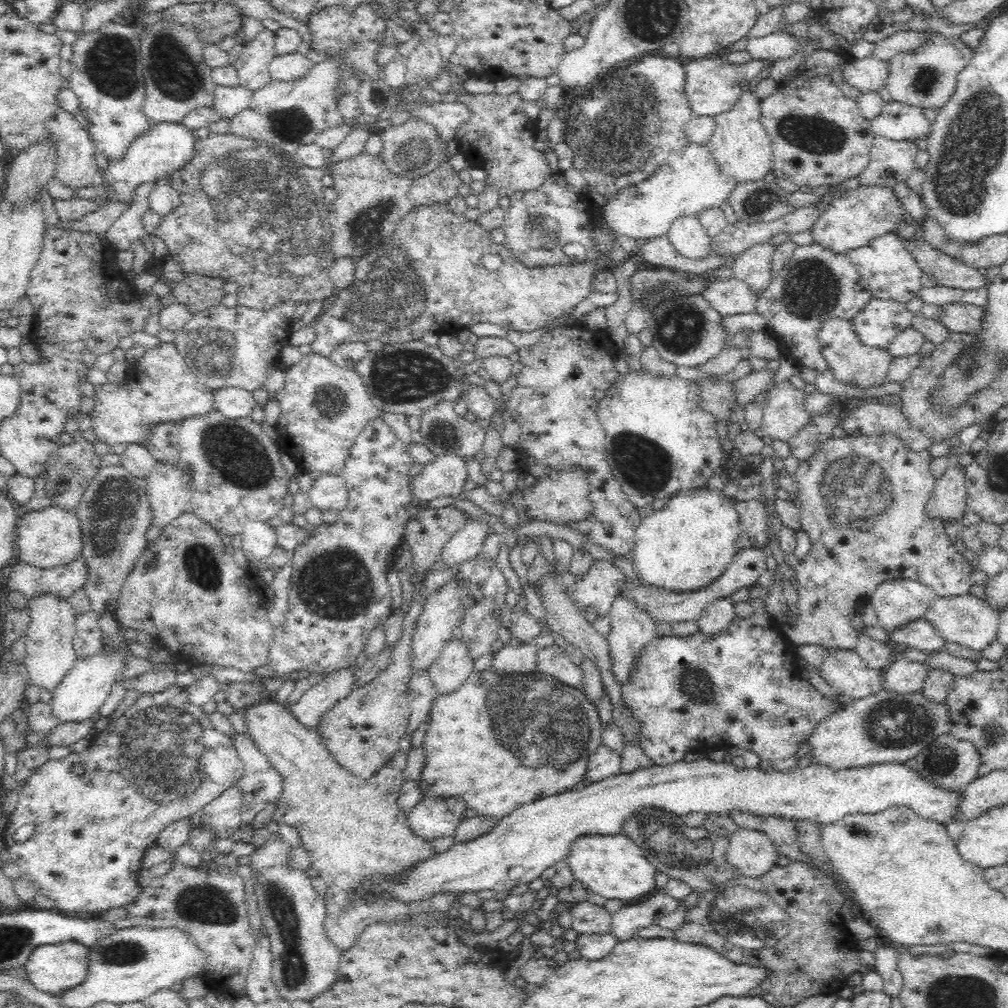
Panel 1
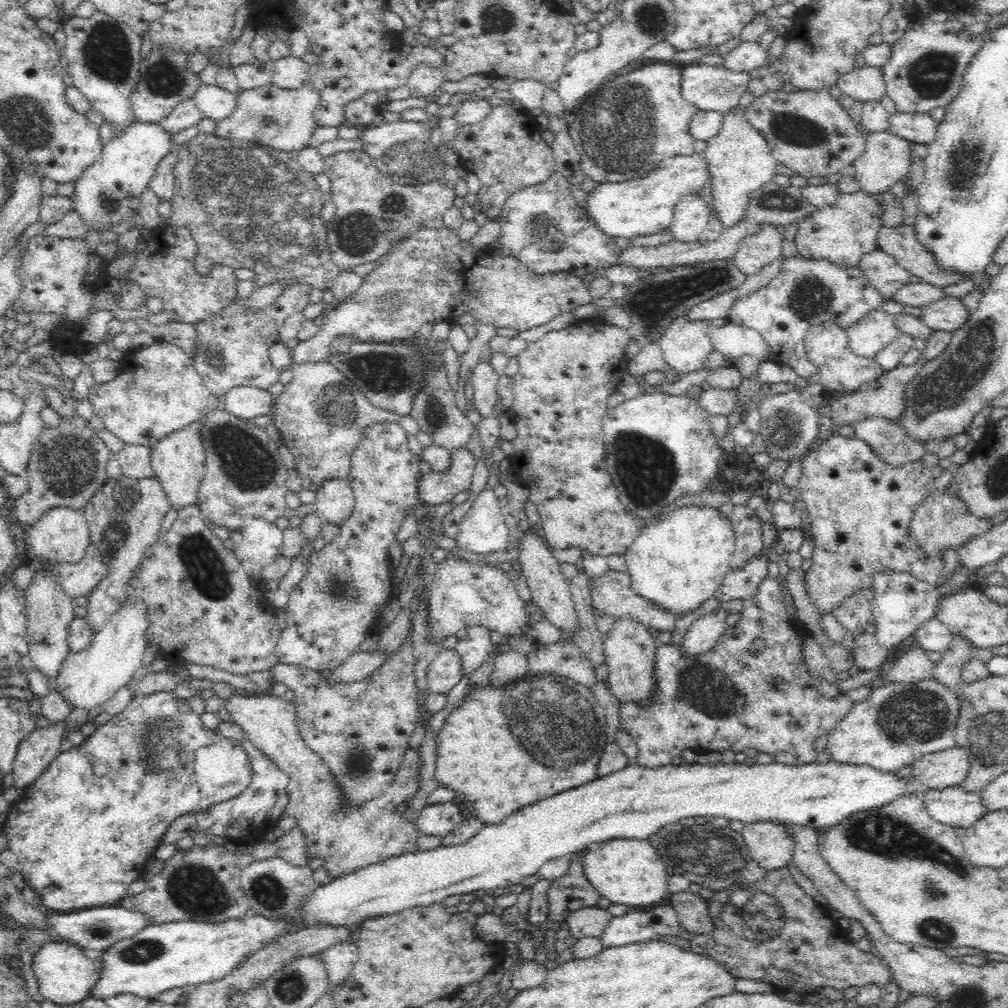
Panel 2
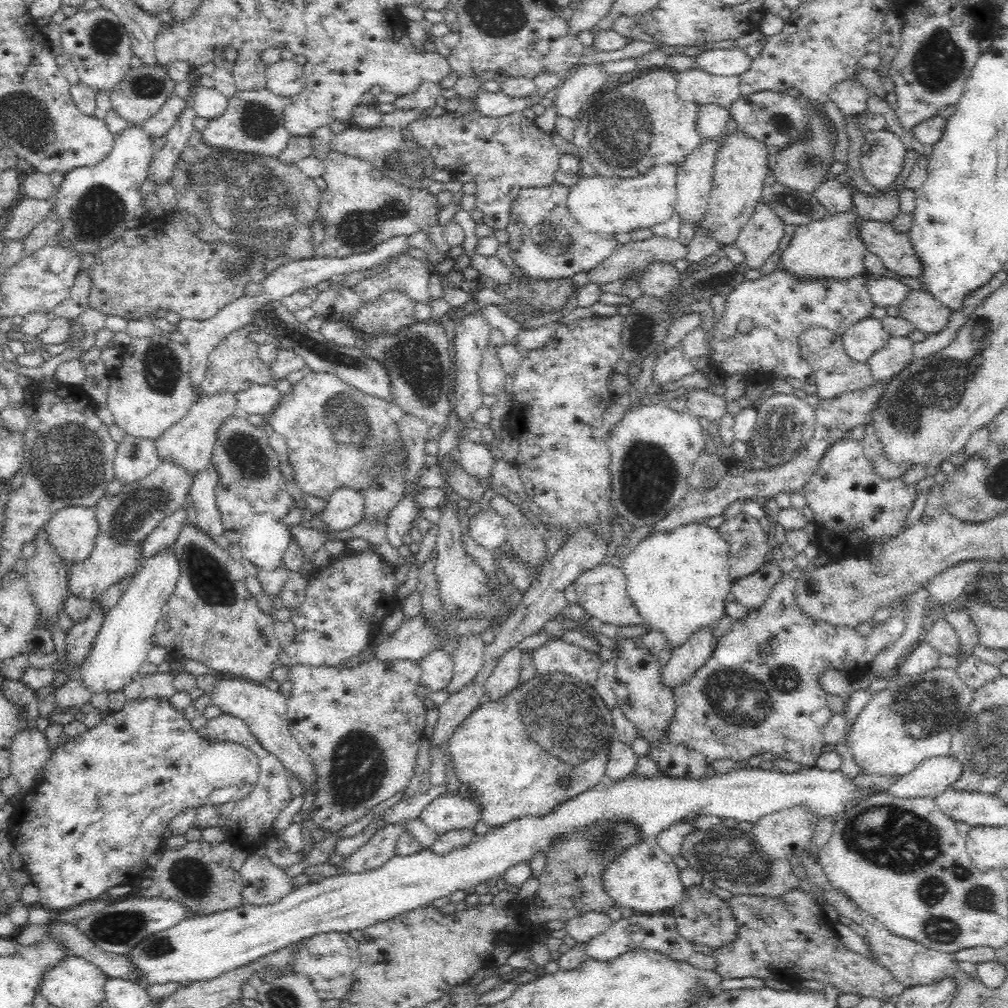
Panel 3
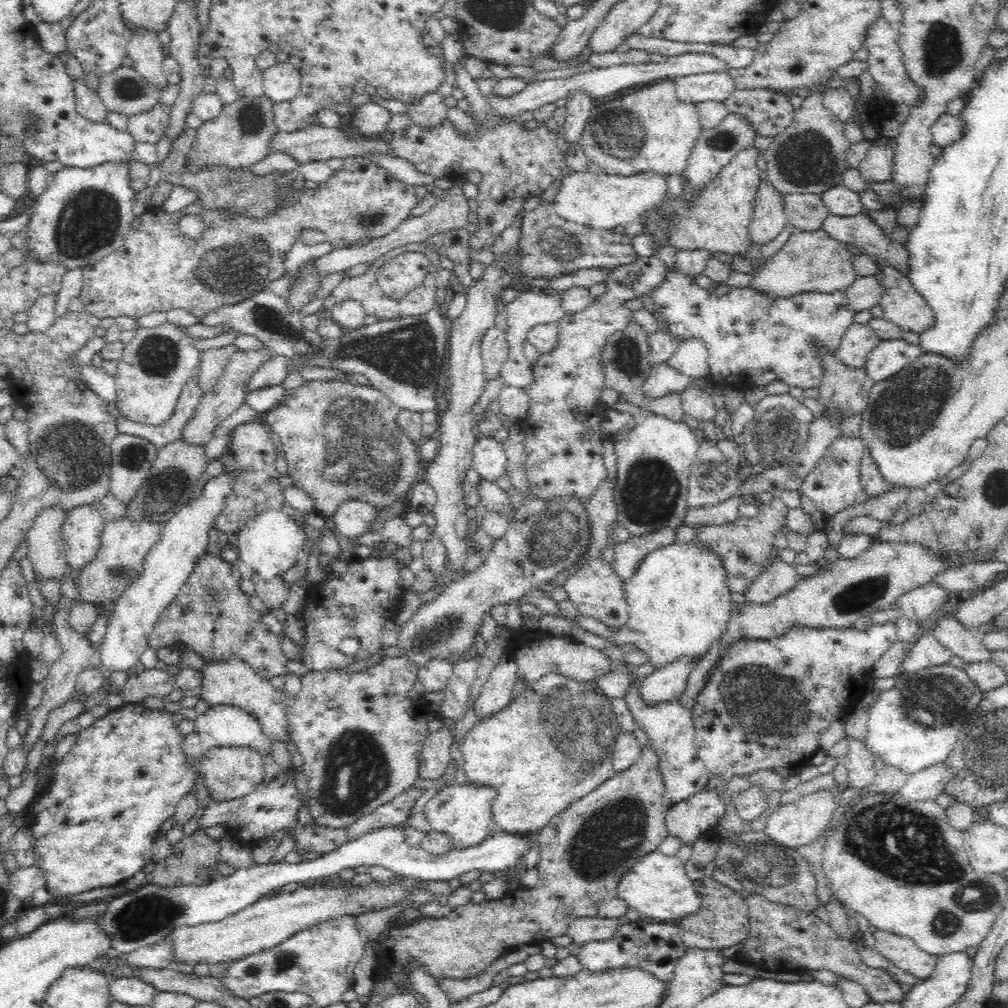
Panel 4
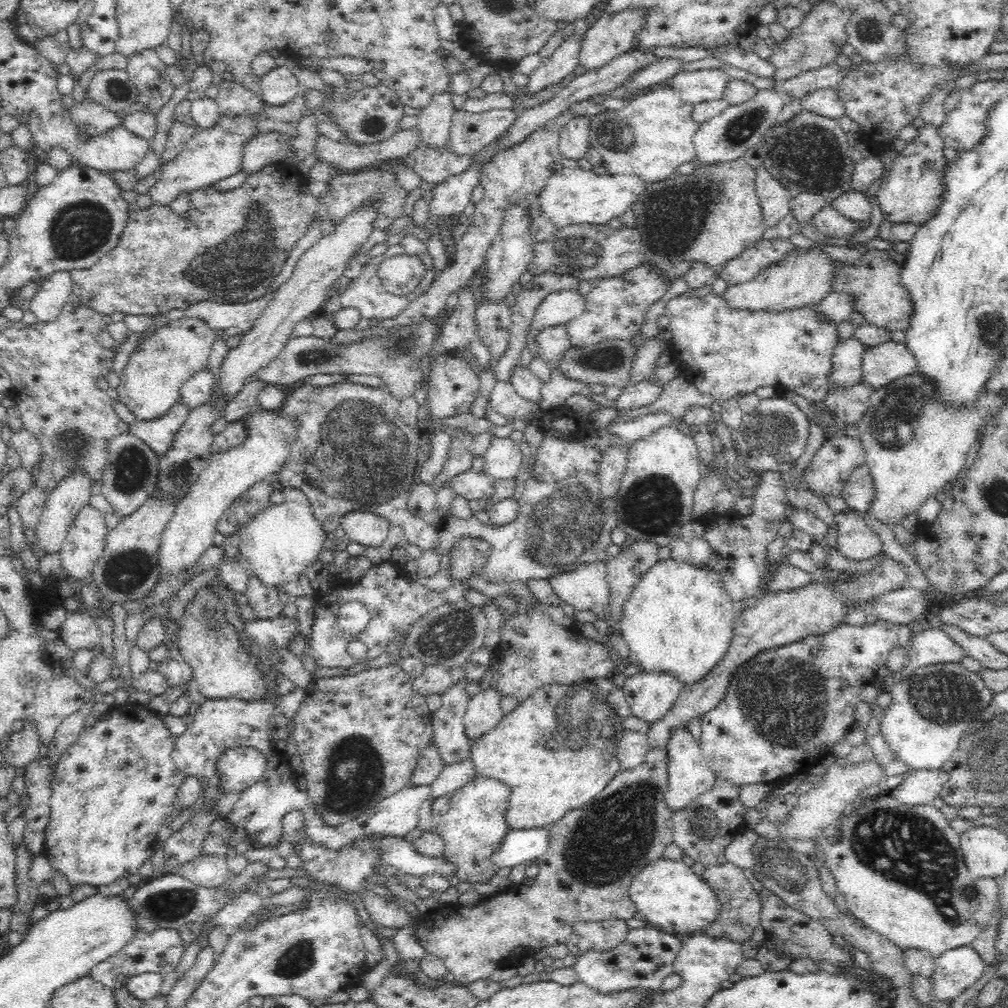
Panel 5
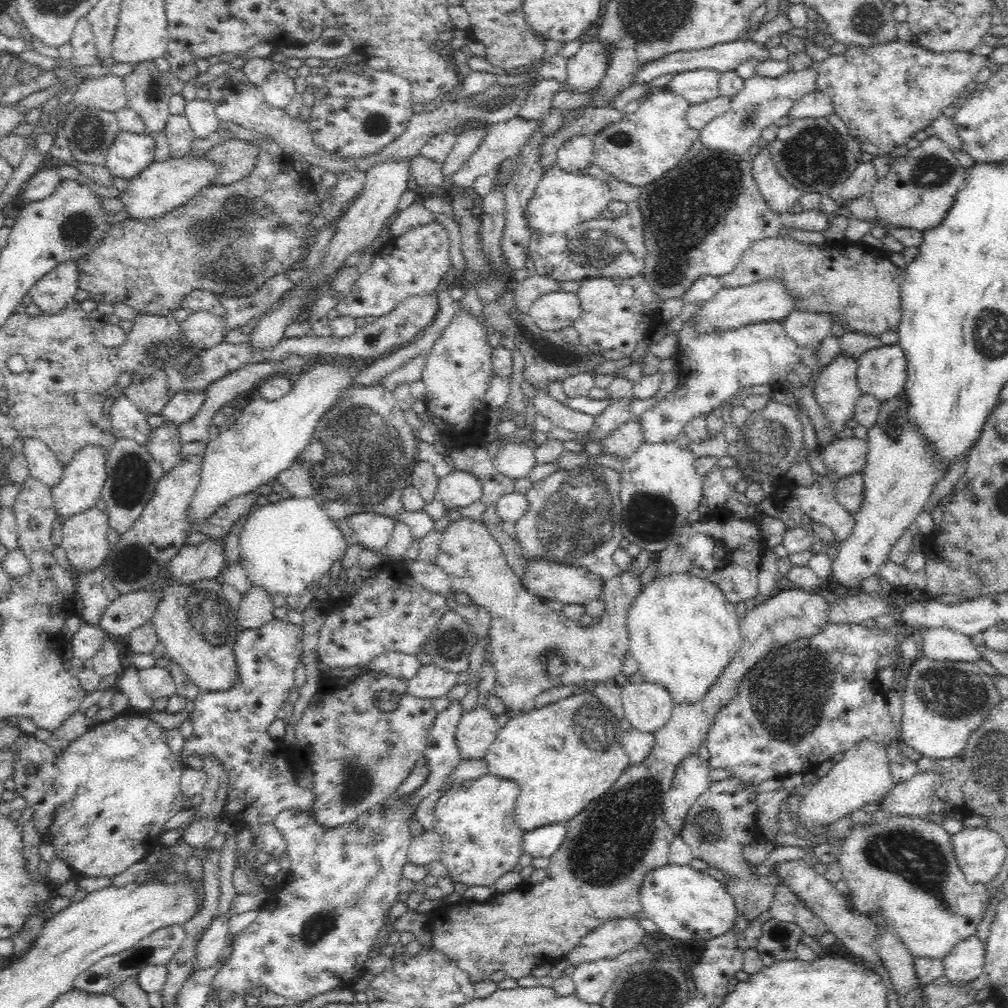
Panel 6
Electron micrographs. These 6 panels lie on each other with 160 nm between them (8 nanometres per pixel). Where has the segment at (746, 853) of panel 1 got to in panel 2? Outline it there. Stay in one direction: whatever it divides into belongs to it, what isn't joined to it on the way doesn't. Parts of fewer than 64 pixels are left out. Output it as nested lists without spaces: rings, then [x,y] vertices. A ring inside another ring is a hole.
[[[762,820],[754,823],[744,823],[741,835],[746,845],[747,852],[760,868],[768,872],[786,867],[792,858],[794,848],[793,838],[785,831],[785,823],[774,820]]]

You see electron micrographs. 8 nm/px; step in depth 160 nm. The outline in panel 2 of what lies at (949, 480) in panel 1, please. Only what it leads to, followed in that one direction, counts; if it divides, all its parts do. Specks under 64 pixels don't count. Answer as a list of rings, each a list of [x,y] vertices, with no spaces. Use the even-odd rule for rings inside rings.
[[[948,486],[928,496],[915,511],[910,523],[910,530],[908,530],[910,537],[914,537],[914,541],[918,543],[918,549],[924,551],[928,557],[930,555],[942,557],[946,549],[959,550],[969,538],[982,536],[985,532],[993,529],[994,525],[990,519],[978,519],[965,508],[966,505],[959,495],[949,490]]]

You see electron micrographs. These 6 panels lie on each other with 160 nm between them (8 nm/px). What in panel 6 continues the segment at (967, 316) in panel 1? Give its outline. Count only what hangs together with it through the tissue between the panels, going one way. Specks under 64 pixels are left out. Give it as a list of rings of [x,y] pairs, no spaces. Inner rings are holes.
[[[778,235],[756,241],[745,250],[730,274],[717,277],[724,288],[748,286],[764,279],[780,279],[796,299],[792,311],[832,313],[845,332],[864,332],[879,336],[897,330],[901,320],[901,284],[905,270],[888,258],[885,249],[848,240],[809,245]]]

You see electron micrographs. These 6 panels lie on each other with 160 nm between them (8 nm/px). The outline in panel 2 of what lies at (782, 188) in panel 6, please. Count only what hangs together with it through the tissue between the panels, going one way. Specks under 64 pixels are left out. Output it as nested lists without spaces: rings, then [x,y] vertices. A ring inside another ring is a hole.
[[[764,222],[760,226],[758,234],[740,241],[732,258],[732,262],[746,277],[758,274],[769,262],[781,256],[783,234],[772,223]]]

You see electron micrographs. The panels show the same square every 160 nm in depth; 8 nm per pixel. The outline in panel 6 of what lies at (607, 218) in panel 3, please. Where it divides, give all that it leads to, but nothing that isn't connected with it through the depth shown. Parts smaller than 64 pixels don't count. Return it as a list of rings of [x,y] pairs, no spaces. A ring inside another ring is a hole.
[[[558,165],[545,169],[534,196],[526,206],[526,221],[532,232],[540,230],[544,234],[563,235],[573,226],[596,218],[614,200],[612,190],[604,181],[587,174],[568,173]]]

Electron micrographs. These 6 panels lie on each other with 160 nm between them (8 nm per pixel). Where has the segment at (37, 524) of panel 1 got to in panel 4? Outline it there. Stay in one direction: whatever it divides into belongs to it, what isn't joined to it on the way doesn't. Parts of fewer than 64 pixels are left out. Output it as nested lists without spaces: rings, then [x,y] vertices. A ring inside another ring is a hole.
[[[94,505],[78,506],[68,511],[62,525],[62,538],[70,570],[86,568],[96,556],[105,523]]]

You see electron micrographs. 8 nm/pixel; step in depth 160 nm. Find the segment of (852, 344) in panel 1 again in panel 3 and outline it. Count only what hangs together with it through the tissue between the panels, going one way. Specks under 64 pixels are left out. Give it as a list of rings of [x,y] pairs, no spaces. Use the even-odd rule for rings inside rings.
[[[810,327],[799,336],[802,358],[809,364],[815,376],[815,385],[820,399],[831,399],[846,393],[869,387],[875,380],[868,363],[856,362],[844,350],[841,336],[824,328]]]

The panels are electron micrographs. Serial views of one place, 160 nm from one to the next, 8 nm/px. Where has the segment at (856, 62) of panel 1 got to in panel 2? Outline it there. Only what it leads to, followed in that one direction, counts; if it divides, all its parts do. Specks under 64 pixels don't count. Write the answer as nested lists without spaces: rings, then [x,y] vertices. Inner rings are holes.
[[[864,65],[843,74],[837,81],[842,94],[864,104],[870,100],[879,100],[886,95],[883,72],[877,66]]]

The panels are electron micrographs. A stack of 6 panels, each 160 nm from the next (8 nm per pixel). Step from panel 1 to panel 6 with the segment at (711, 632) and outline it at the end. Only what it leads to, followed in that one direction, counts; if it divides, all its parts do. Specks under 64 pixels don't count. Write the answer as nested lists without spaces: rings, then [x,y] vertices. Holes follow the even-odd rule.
[[[638,677],[621,687],[621,701],[625,719],[645,733],[653,733],[669,722],[675,707],[664,686]]]

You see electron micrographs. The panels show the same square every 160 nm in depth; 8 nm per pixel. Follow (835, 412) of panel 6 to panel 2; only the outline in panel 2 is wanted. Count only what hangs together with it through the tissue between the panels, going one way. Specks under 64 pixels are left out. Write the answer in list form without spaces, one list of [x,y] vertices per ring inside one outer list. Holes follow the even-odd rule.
[[[882,307],[870,311],[846,328],[846,332],[854,354],[864,358],[874,357],[900,333],[894,315],[888,314]]]

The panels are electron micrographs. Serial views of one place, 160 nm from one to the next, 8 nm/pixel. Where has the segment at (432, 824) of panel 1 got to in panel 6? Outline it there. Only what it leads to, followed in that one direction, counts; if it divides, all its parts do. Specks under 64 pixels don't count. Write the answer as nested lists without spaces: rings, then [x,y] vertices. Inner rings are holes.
[[[486,773],[480,778],[452,786],[438,799],[433,828],[442,841],[442,850],[438,859],[446,866],[454,883],[462,882],[466,886],[492,887],[503,874],[514,869],[522,854],[524,834],[524,831],[517,825],[514,814],[519,794],[520,789],[515,782]]]

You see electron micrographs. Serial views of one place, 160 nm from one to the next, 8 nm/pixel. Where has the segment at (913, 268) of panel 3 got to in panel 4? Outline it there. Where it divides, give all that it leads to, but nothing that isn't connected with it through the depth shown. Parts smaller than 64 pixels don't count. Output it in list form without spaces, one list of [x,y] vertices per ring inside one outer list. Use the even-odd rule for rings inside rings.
[[[865,213],[849,217],[828,214],[822,230],[831,238],[865,252],[873,261],[881,260],[908,275],[909,254],[906,245],[886,236],[882,228]]]

